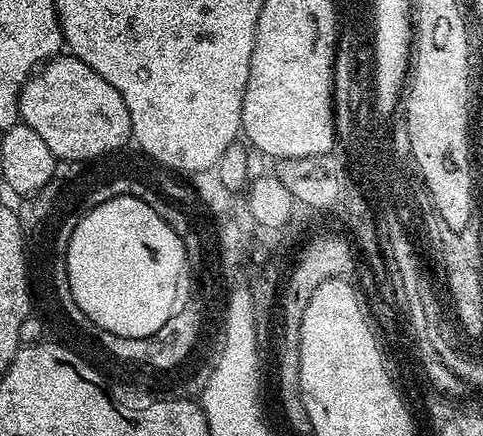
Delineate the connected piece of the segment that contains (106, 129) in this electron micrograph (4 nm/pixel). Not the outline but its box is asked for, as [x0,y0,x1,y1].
[18,54,132,162]

